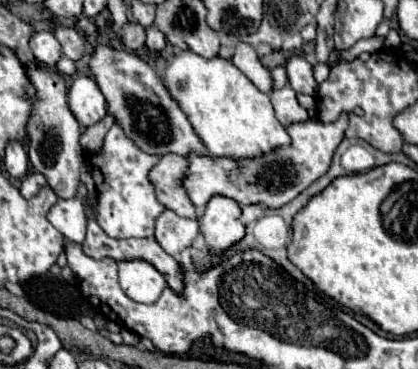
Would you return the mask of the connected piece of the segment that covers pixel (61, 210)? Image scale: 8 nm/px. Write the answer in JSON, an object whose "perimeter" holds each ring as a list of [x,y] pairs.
{"perimeter":[[[82,183],[78,193],[72,199],[60,199],[48,213],[48,221],[74,243],[82,243],[86,237],[86,213],[84,213],[84,193],[86,185]]]}

